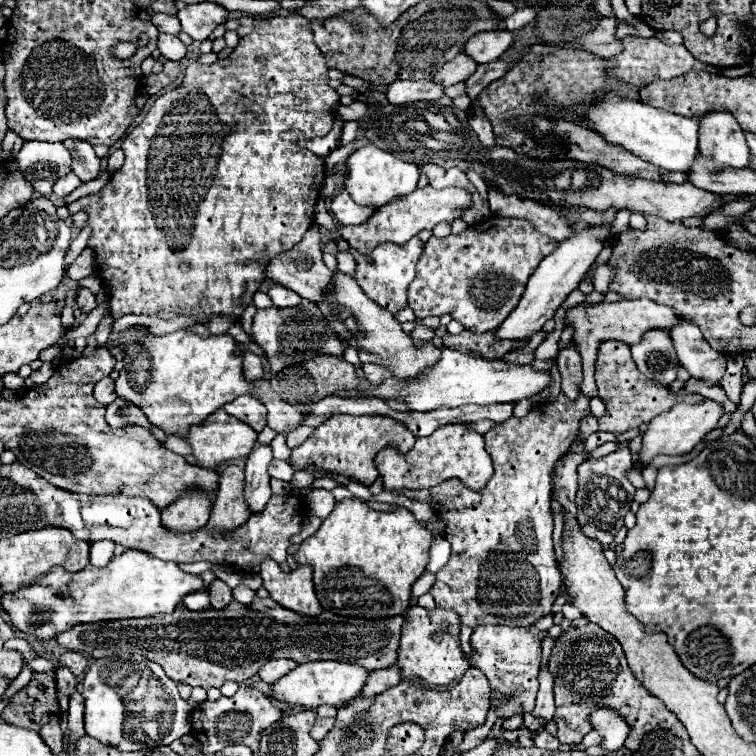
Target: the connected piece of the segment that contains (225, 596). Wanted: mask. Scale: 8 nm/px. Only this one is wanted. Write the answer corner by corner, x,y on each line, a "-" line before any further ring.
212,582
208,586
208,594
210,594
210,606
216,610
226,608
232,600
232,590
224,582

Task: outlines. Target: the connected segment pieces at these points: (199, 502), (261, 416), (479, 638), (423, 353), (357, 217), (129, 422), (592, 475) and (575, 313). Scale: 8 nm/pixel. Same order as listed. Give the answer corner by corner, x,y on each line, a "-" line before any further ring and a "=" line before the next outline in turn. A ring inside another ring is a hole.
188,490
182,498
178,498
174,504
170,504
168,508
162,510
164,528
172,528
172,532
200,530
206,526
206,522
210,518
210,506
212,506
212,498
204,490
=
238,396
234,402
226,404
224,410
252,426
256,432
262,432
266,426
266,406
254,396
=
478,626
470,638
472,654
468,654
470,666
476,666
482,670
490,682
490,704
496,708
498,718
510,718
514,714
528,714
534,710
536,692
538,692
538,670
540,670
540,640
536,638
536,628
512,628
512,626
=
336,272
334,280
336,292
328,292
324,300
318,302
318,308
322,310
328,324
332,324
332,328
338,332
338,336
358,350
362,364
386,366
390,368
392,376
400,376
400,380
406,380
406,376
416,376
416,372
424,372
424,368
432,368
432,364
436,364
440,348
436,348
432,340
416,346
412,338
402,330
400,322
396,322
390,312
384,312
384,308
376,306
376,302
372,302
362,292
354,276
=
342,190
334,200
332,200
332,214
338,224
342,226
352,226
352,224
362,224
366,222
372,214
372,206
360,206
356,204
346,190
=
116,398
114,404
108,404
106,406
106,422
112,426
112,428
124,428
124,426
142,426
142,428
148,428
158,442
166,442
166,434
158,428
154,428
152,424
148,424
148,420
144,418
144,412
140,412
138,406
122,400
122,398
=
620,448
614,454
604,458
588,458
578,468
578,492
576,492
576,508
578,522
584,534
592,540
598,540
604,548
608,548
616,536
616,532
624,526
624,516
630,510
636,488
626,478
626,470
632,466
632,452
628,448
=
638,298
638,300
618,300
618,302
600,302
600,304
578,304
566,312
564,324
574,328
574,342
578,344
578,352
582,356
582,366
584,366
584,382
582,382
582,392
588,398
594,398
598,394
596,382
594,382
594,360
596,360
596,350
600,342
606,340
618,340
624,344
636,344
644,332
654,330
654,328
664,328
670,330
672,324
676,324
676,314
670,306

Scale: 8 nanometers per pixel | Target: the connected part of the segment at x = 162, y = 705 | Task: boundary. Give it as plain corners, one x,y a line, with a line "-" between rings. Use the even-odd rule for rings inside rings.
128,654
128,656
110,656
110,658
100,658
94,660
94,664
88,668
82,680
82,696
84,696
84,724
86,724
86,734
96,738
102,744
116,746
118,750
134,752
134,750
144,750
144,748
154,748
154,746
168,746
174,740
182,738
184,734
190,732
190,704
178,696
176,682
170,680
162,668
144,656
138,654

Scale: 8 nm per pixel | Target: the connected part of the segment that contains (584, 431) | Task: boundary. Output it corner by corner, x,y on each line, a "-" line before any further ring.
591,414
580,421
578,439
586,439
592,433
599,431
598,420

